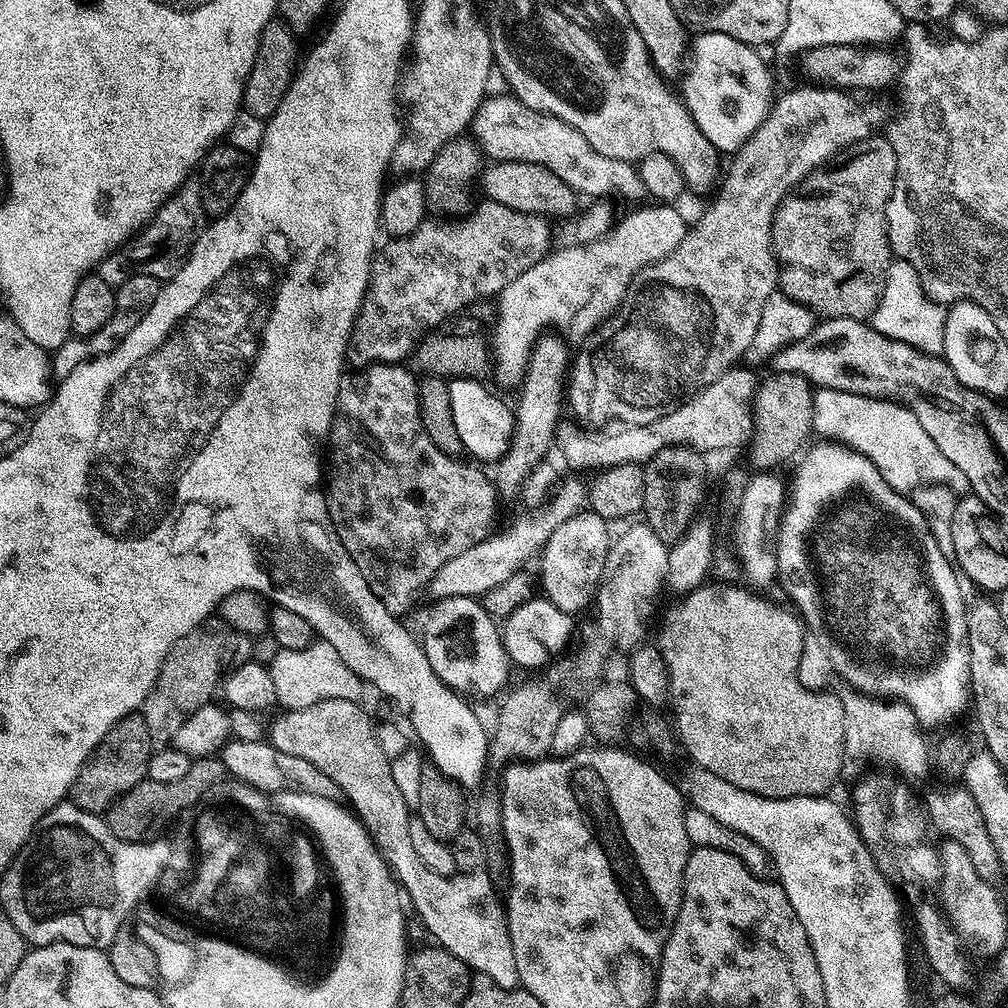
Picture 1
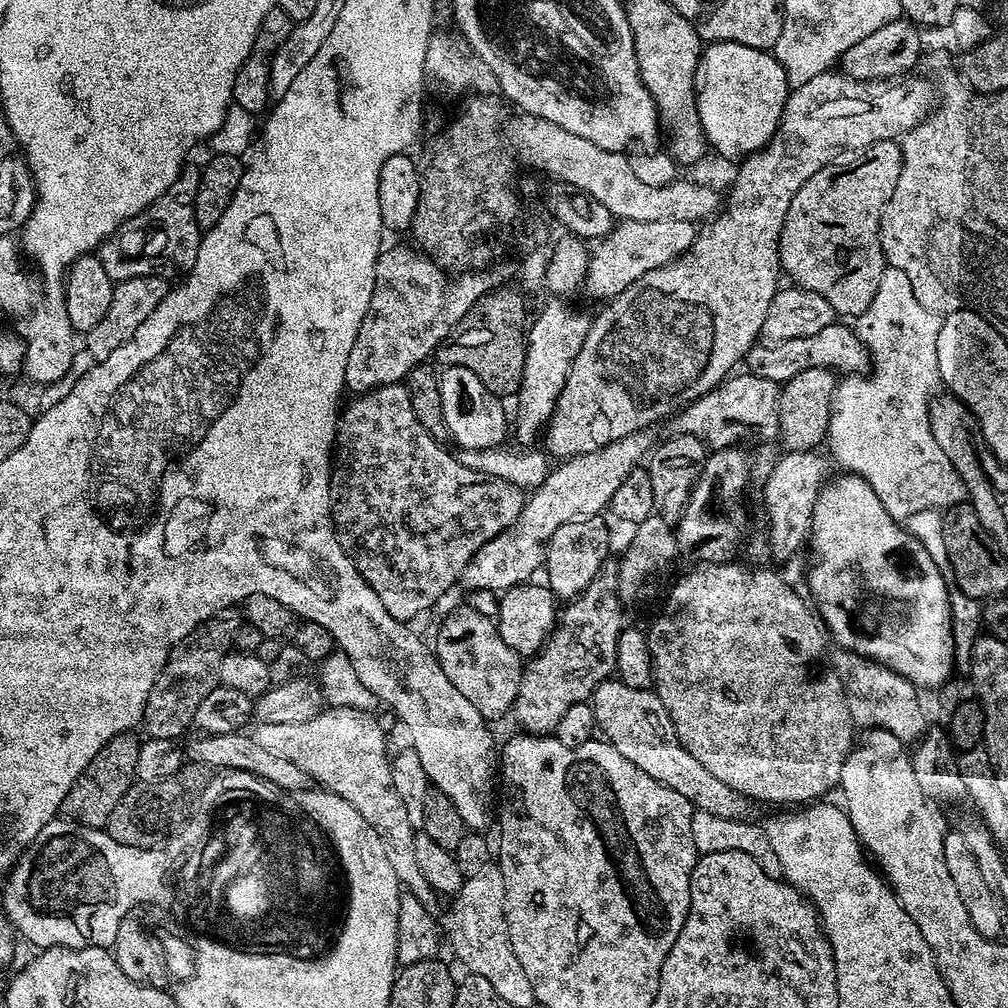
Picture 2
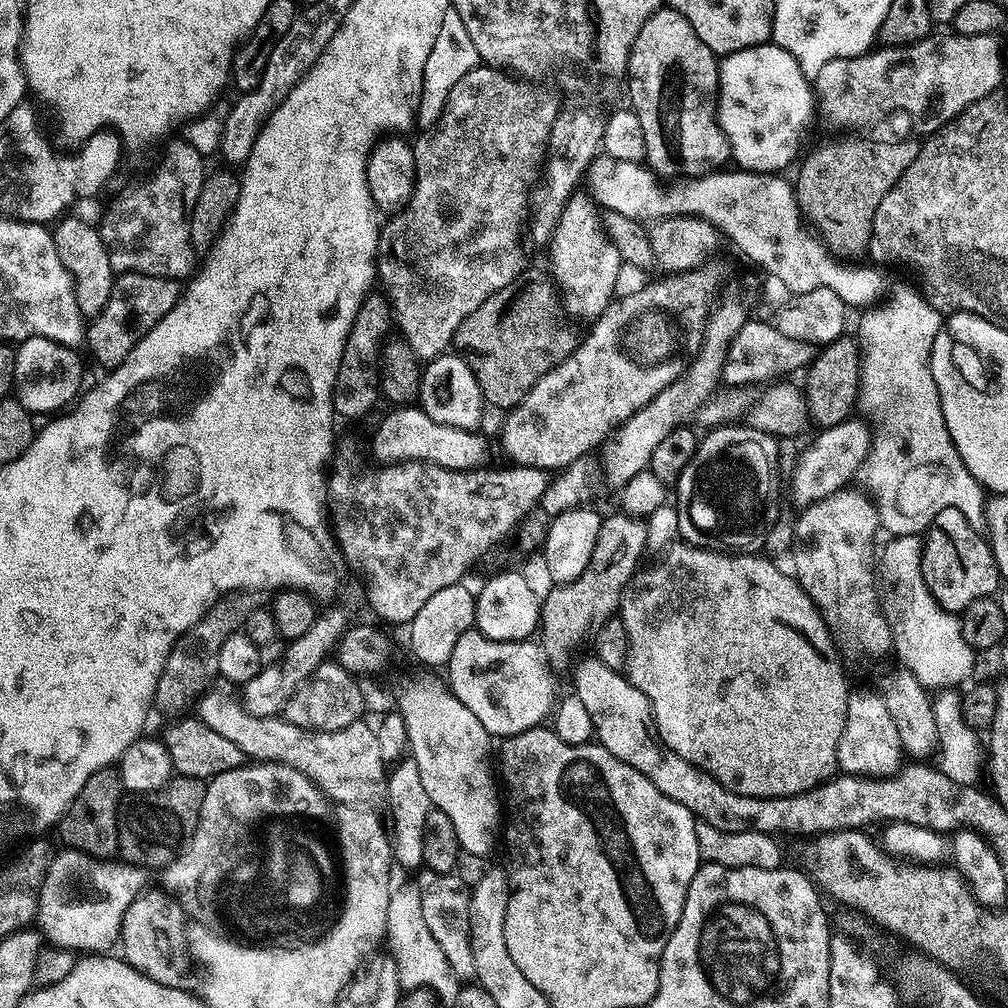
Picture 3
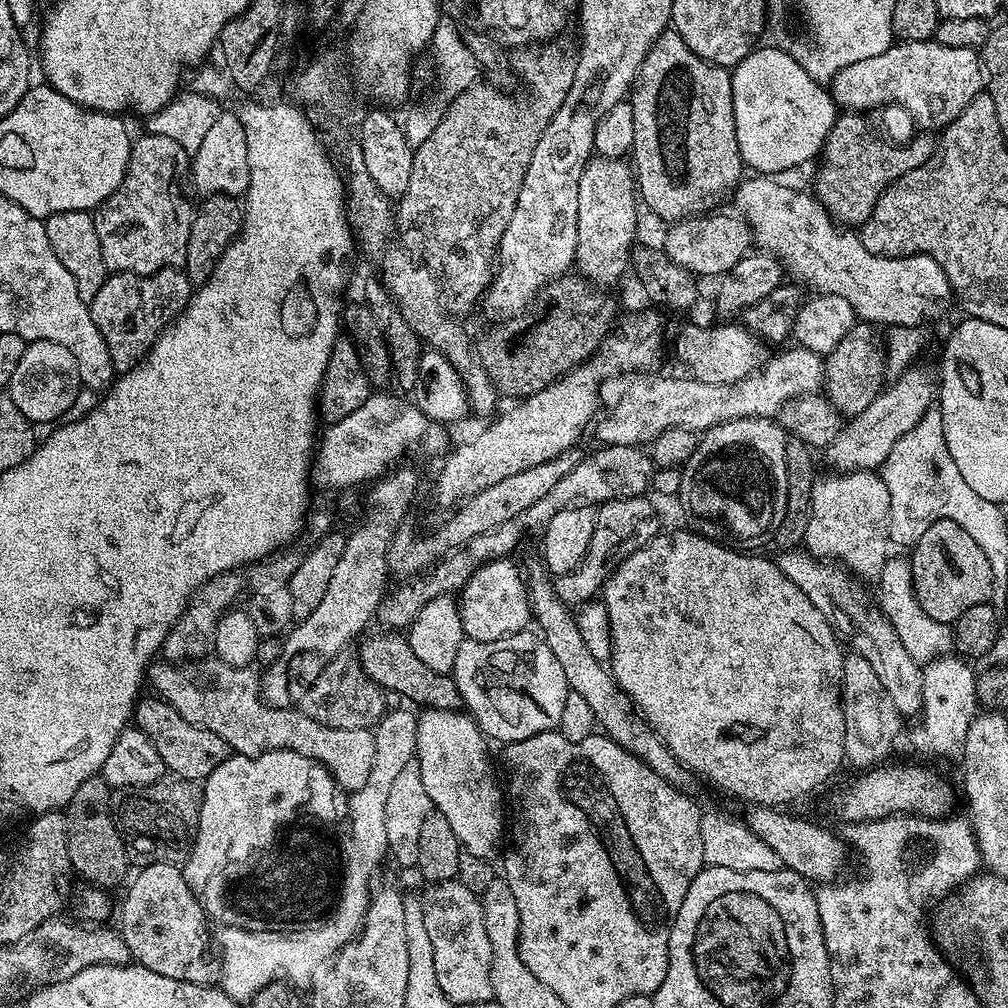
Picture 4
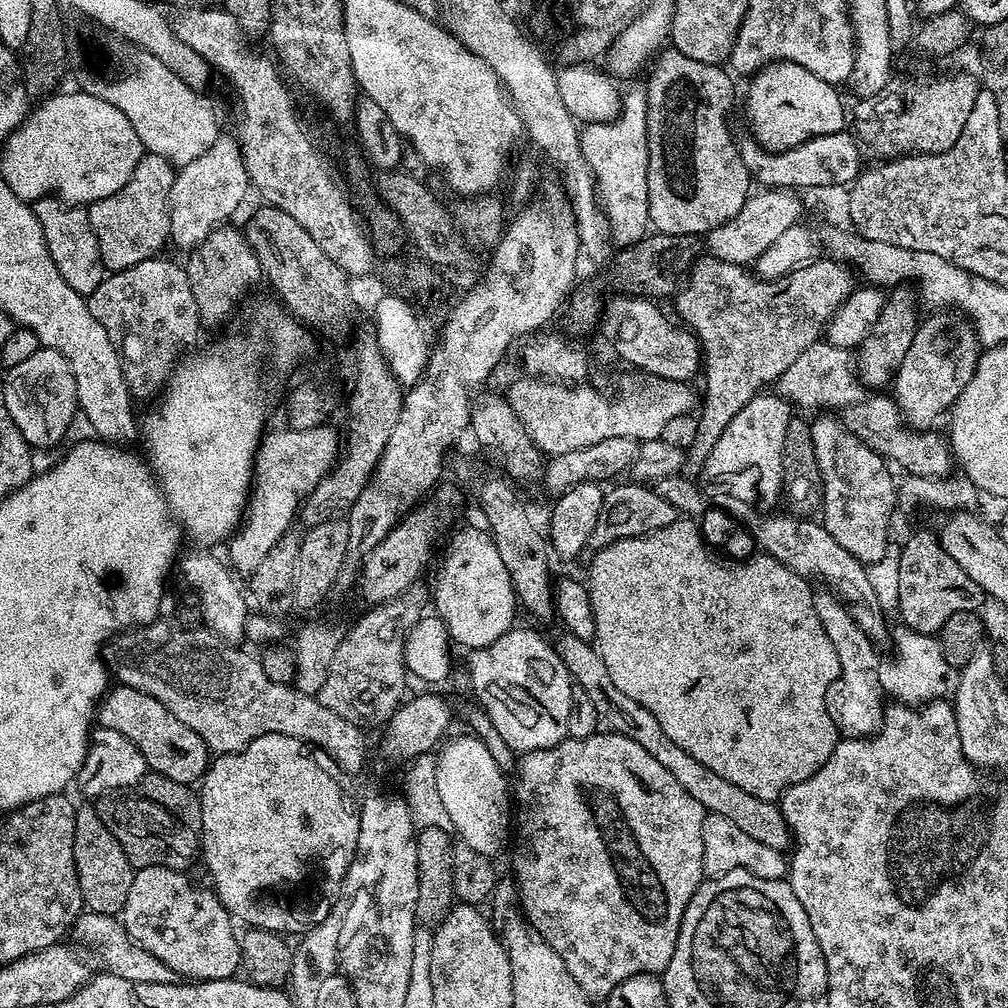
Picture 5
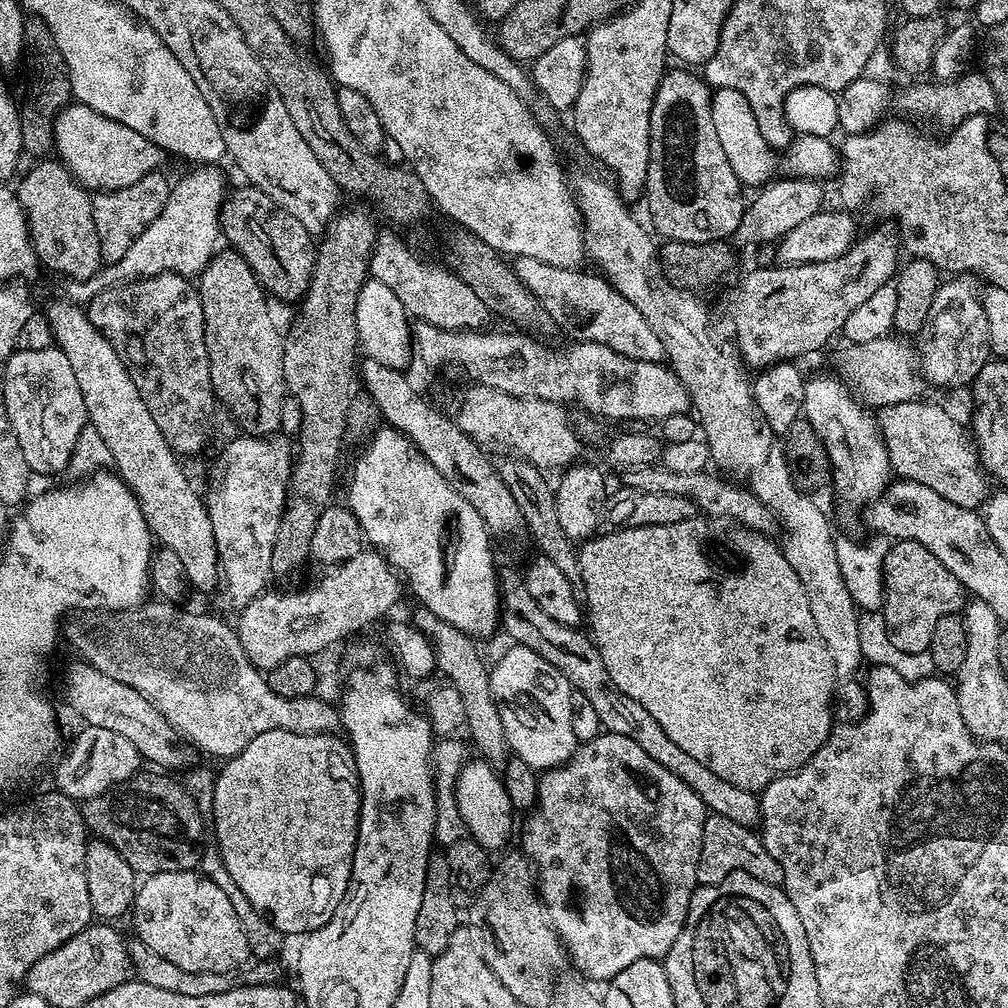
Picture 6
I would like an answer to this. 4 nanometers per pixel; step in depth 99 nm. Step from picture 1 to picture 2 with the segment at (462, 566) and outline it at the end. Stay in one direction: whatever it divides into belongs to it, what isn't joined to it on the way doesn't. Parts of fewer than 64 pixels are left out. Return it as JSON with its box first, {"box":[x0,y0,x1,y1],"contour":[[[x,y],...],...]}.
{"box":[462,430,654,594],"contour":[[[644,430],[632,432],[628,436],[623,436],[621,440],[615,440],[614,443],[599,448],[596,452],[587,452],[581,456],[569,456],[561,459],[557,463],[560,465],[557,468],[555,465],[549,471],[545,481],[525,499],[520,517],[509,528],[502,530],[494,538],[490,538],[490,542],[486,542],[486,546],[482,546],[482,550],[478,550],[478,554],[474,554],[470,558],[470,562],[466,562],[462,573],[462,584],[465,584],[465,589],[473,592],[490,590],[497,594],[503,594],[518,584],[529,583],[535,577],[532,575],[543,569],[544,555],[548,549],[550,538],[554,538],[554,530],[558,530],[558,526],[566,526],[566,522],[571,520],[599,517],[600,511],[605,511],[609,507],[614,492],[623,484],[623,480],[630,476],[632,470],[641,467],[642,461],[649,455],[654,444],[654,440],[651,440],[647,436],[648,434]]]}

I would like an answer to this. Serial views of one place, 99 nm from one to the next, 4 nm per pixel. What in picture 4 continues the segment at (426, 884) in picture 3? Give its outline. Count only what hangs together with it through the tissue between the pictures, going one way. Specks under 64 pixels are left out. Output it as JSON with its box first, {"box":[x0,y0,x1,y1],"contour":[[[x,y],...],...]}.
{"box":[422,880,492,1006],"contour":[[[443,880],[441,884],[429,883],[428,889],[422,895],[422,917],[426,924],[427,936],[434,948],[434,974],[437,975],[437,985],[453,1006],[468,1004],[475,1006],[478,1002],[489,1002],[492,995],[492,947],[486,934],[484,922],[484,905],[481,897],[475,892],[466,890],[459,880]]]}

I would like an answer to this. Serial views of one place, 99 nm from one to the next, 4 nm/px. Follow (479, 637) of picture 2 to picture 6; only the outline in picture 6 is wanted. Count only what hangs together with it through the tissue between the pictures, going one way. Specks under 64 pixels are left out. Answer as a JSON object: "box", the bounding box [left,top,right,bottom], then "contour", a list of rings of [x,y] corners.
{"box":[488,644,578,770],"contour":[[[521,644],[508,646],[508,649],[501,654],[500,661],[494,666],[491,665],[488,673],[488,689],[496,699],[496,709],[505,728],[507,747],[514,755],[535,770],[556,768],[572,757],[578,747],[574,726],[570,726],[570,694],[574,689],[558,669],[550,666],[550,662],[546,662],[546,658]]]}

